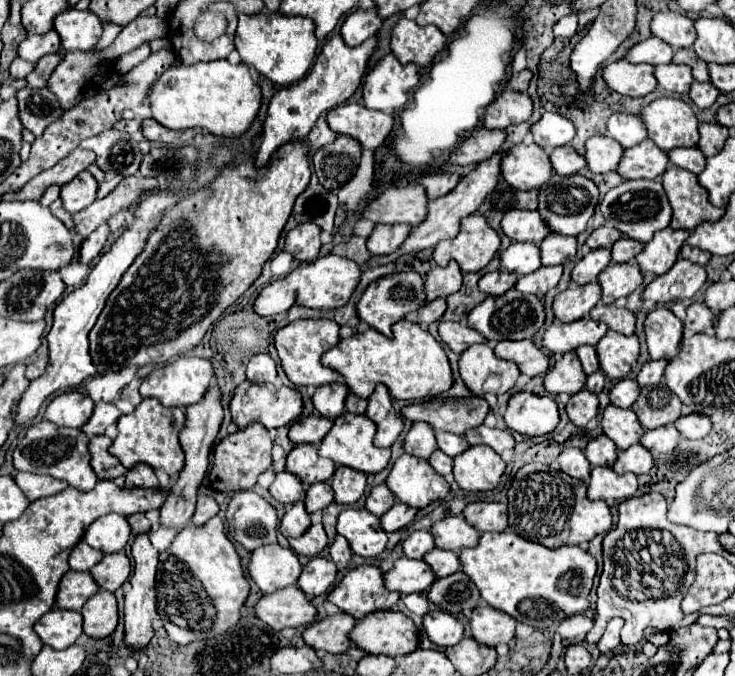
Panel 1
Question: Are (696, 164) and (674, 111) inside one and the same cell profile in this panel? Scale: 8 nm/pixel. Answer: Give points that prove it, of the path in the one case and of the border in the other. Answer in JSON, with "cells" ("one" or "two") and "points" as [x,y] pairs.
{"cells":"two","points":[[667,152],[678,147],[688,148],[698,146]]}

